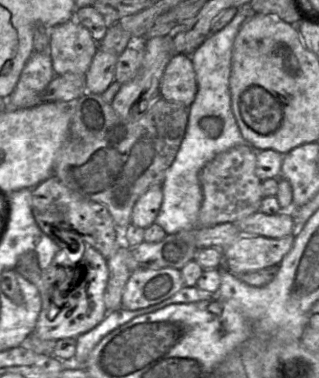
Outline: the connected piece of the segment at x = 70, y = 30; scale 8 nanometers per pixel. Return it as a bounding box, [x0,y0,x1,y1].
[49,18,98,76]

